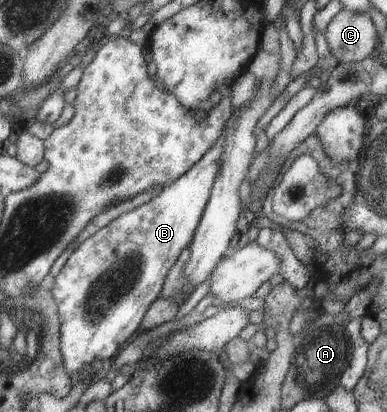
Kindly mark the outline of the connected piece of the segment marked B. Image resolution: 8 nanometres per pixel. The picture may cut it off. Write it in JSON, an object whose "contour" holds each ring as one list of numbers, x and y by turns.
{"contour":[[246,69,233,80,229,87,231,88,230,103,233,111,231,111,231,117,227,119,225,127,221,129,217,141,211,145,211,149,207,149,207,152,203,153,203,157,184,175,175,179,170,185,163,186,159,195,155,195,147,203,131,211,122,213,91,237,87,237,85,241,79,243,69,254,59,273,55,275,55,283,50,294,56,302,60,324,61,358,67,375,74,378,75,373,82,372,81,367,90,364,93,359,109,363,139,333,139,323,143,321,143,315,149,309,149,305,159,297,159,291,161,291,171,265,175,265,181,249,189,247,189,243,193,241,193,233,199,224,210,195,211,185,219,170,221,141,225,137,225,131,235,121,235,113,239,113,239,109,247,101,251,101,251,97,255,97,255,93,257,93,257,81]]}

